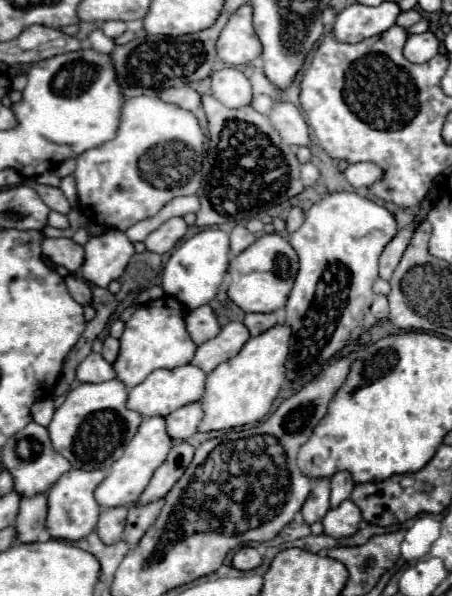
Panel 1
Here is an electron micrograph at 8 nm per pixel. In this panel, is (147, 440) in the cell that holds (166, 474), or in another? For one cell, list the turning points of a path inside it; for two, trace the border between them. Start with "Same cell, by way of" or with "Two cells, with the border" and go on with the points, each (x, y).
Two cells, with the border (136, 503), (140, 494), (144, 492), (146, 486), (150, 483), (154, 472), (166, 460), (166, 456), (168, 456), (168, 452), (172, 449), (174, 442)

